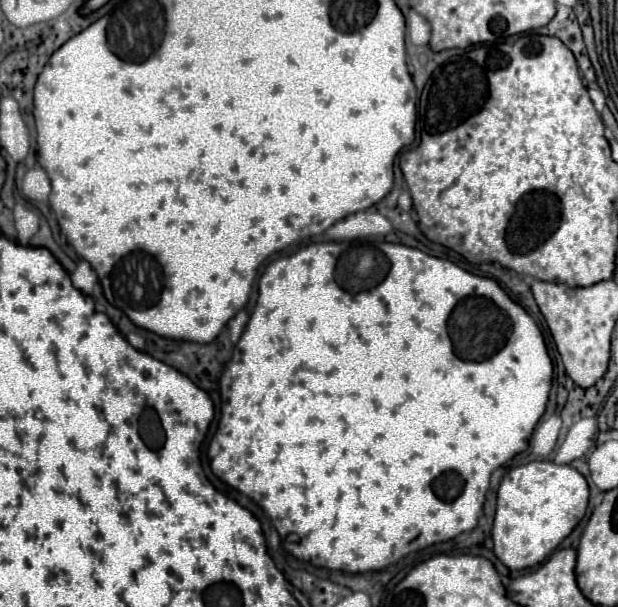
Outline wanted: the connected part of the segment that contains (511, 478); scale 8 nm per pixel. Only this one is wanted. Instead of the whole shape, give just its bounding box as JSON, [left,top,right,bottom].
[491,461,587,571]

